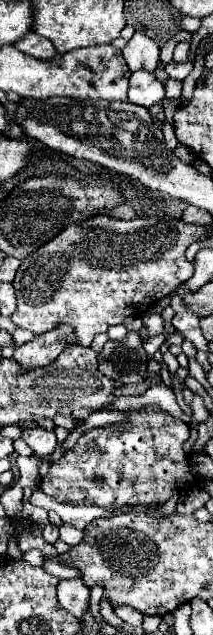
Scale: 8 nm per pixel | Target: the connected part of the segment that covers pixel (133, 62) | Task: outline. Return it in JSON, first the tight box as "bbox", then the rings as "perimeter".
{"bbox":[123,32,159,72],"perimeter":[[[135,32],[135,36],[123,48],[123,56],[131,72],[137,72],[137,70],[153,72],[159,60],[159,46],[149,36]]]}

